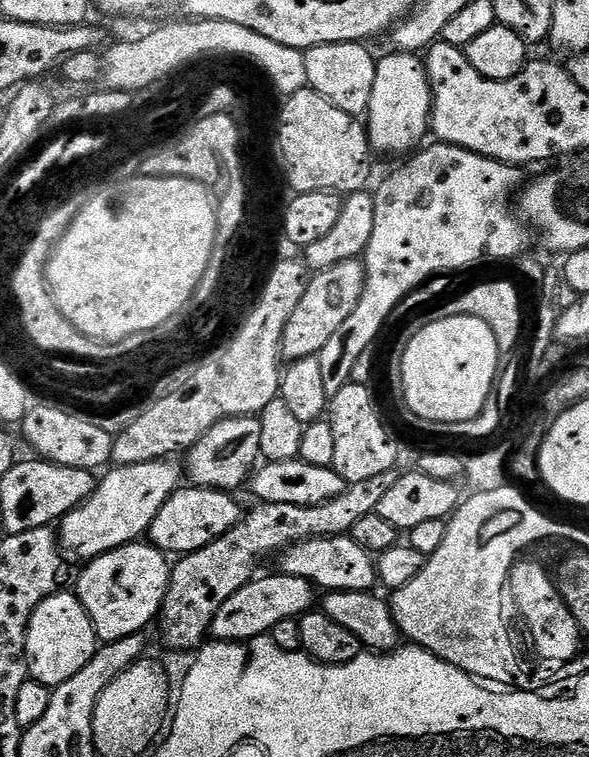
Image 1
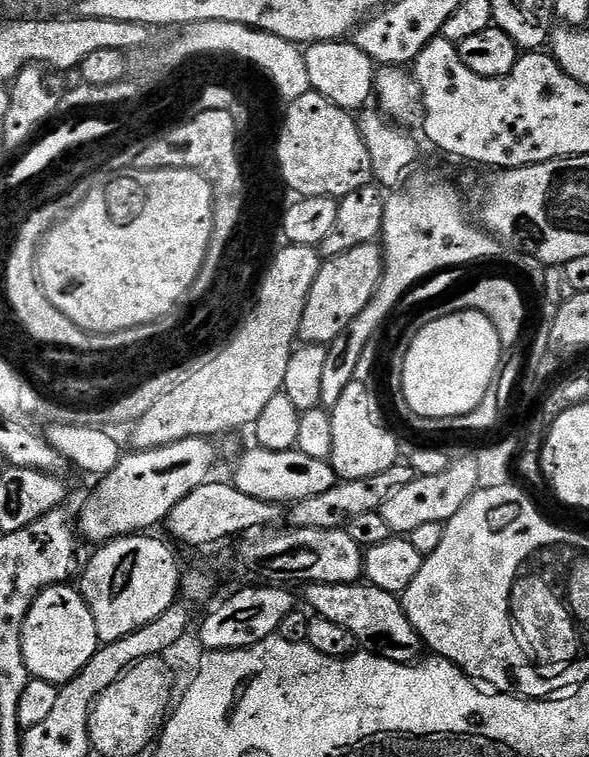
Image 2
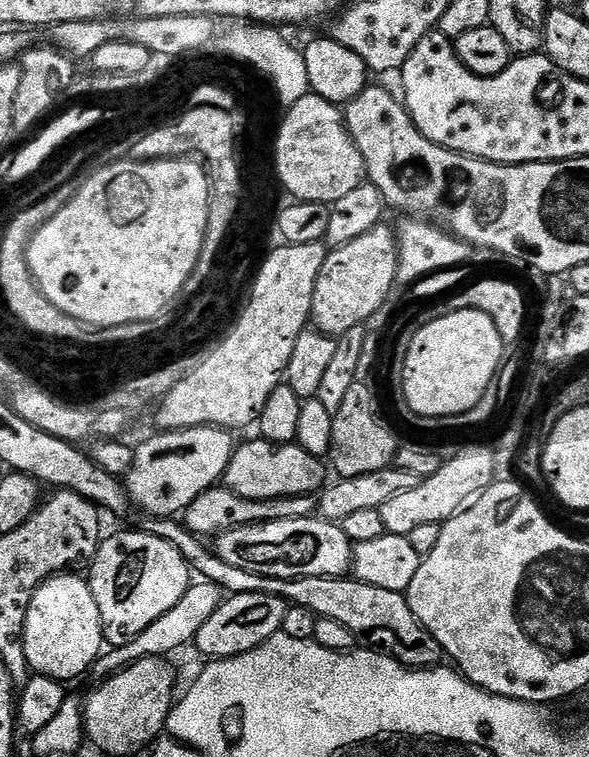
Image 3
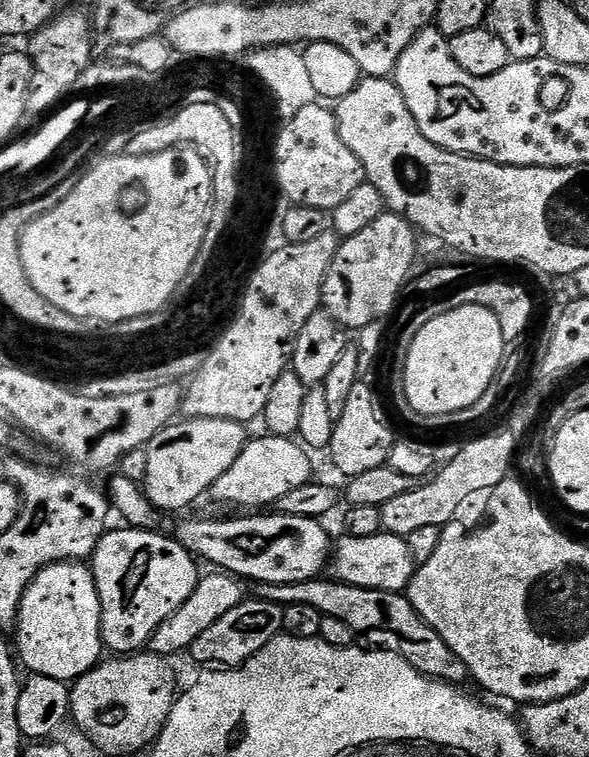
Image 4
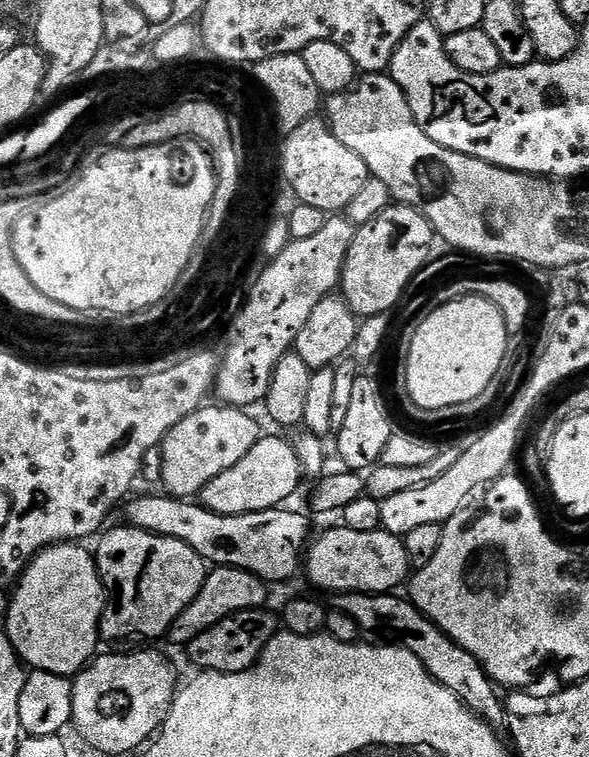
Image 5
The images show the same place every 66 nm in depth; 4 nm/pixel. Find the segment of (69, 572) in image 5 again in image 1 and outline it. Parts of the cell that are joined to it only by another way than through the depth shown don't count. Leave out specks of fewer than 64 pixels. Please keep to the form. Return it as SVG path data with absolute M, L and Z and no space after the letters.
M75 591L55 592L39 604L28 623L24 655L29 677L50 689L56 688L74 678L74 674L78 674L78 670L82 670L82 666L94 658L97 647L96 631Z

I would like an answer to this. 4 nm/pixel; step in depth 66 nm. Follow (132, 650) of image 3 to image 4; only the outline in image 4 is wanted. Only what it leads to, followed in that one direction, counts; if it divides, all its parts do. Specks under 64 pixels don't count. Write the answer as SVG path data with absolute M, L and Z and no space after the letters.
M212 570L209 576L208 573L201 575L194 594L190 594L190 598L186 598L186 602L182 602L182 606L178 606L178 610L170 614L170 618L166 618L166 622L162 622L162 626L158 626L158 630L152 635L151 651L157 656L169 658L176 658L179 652L187 653L193 642L202 634L206 634L206 630L210 630L210 626L214 626L218 618L230 614L234 606L244 601L246 598L244 587L245 581L241 577L233 576L231 572Z

